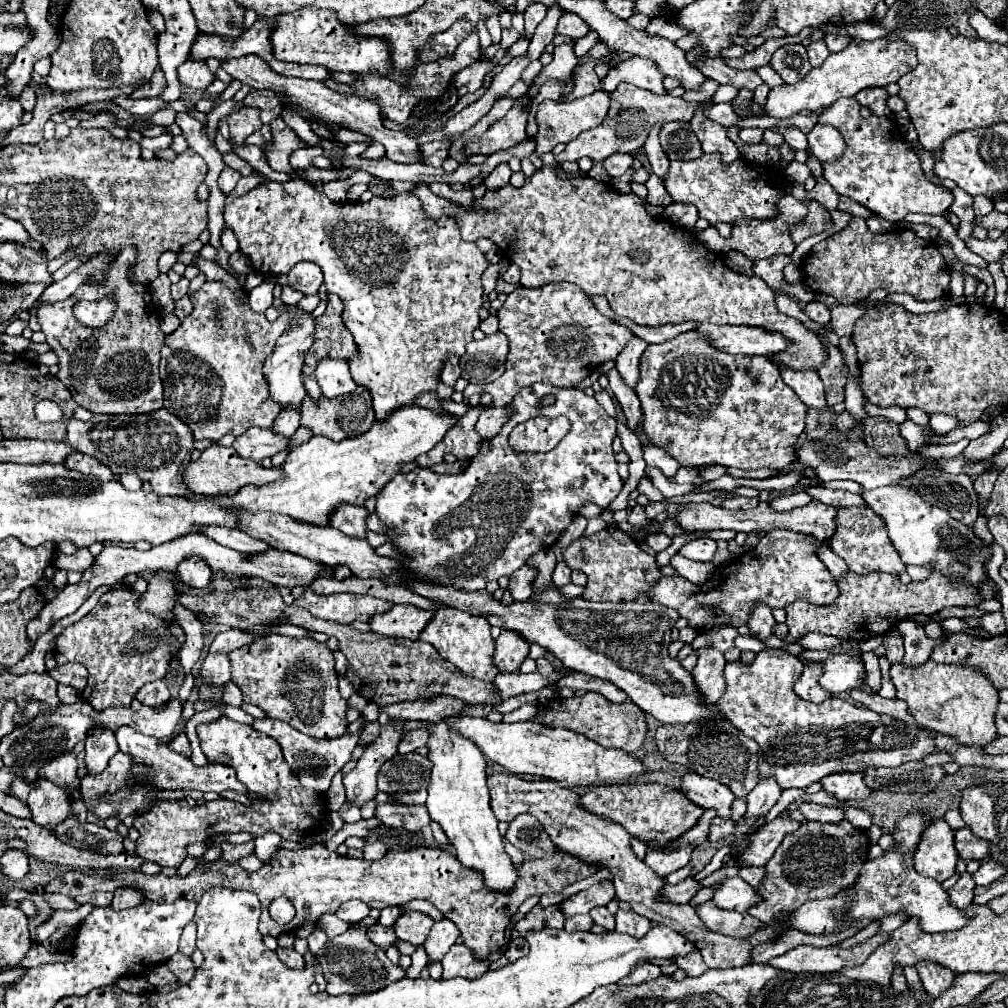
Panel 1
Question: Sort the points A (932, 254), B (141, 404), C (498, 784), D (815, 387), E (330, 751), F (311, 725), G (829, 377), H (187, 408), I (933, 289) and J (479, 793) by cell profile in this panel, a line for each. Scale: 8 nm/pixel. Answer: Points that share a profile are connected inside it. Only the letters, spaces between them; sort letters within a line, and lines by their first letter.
A I
B
C
D
E
F
G
H
J

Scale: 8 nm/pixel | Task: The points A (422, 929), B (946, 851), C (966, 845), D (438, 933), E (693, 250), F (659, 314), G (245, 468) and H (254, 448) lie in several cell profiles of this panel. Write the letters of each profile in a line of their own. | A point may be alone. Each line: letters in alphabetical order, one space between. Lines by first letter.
A
B
C
D
E F
G
H

